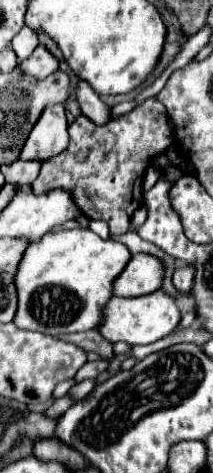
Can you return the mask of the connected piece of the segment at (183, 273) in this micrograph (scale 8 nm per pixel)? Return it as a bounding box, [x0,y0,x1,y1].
[172,266,194,292]

